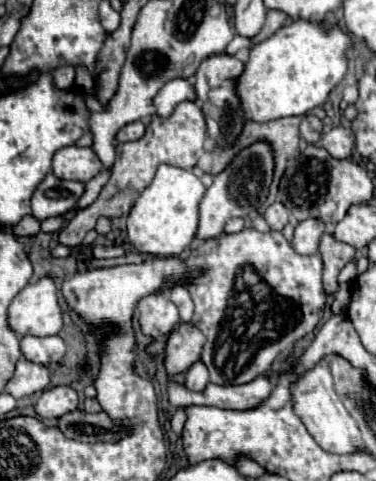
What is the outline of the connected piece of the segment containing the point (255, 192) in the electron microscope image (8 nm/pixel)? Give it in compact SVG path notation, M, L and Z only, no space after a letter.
M253 143L251 147L243 149L233 163L219 173L213 179L213 185L205 191L205 197L199 203L199 229L197 229L197 239L213 239L223 233L225 223L231 217L241 217L245 219L251 211L259 209L263 201L267 199L269 185L273 177L273 153L267 143Z

